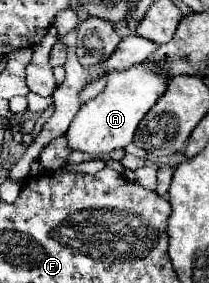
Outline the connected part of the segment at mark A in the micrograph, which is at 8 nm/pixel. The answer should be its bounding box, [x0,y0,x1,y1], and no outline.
[66,63,168,153]

